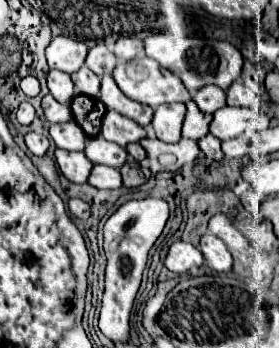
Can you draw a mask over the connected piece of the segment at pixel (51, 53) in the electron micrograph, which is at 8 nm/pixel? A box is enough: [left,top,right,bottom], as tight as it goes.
[46,36,88,74]

